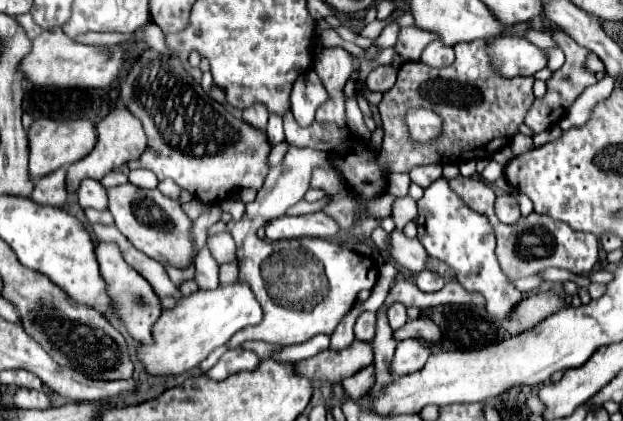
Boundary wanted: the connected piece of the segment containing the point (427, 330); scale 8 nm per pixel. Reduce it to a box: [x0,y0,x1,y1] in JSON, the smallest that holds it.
[393,315,441,343]

